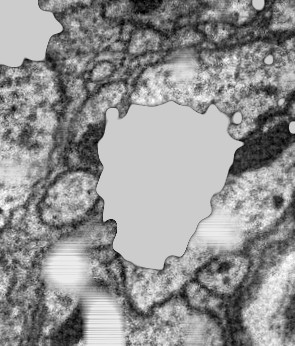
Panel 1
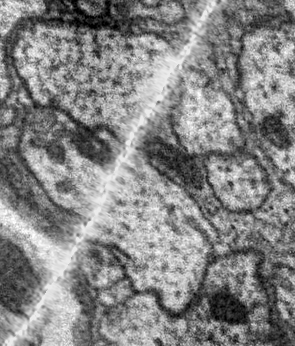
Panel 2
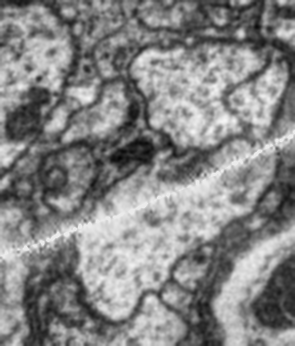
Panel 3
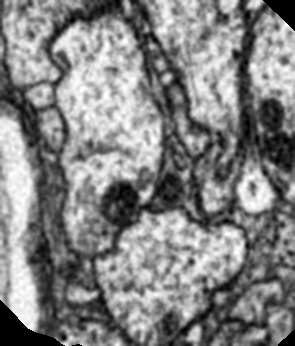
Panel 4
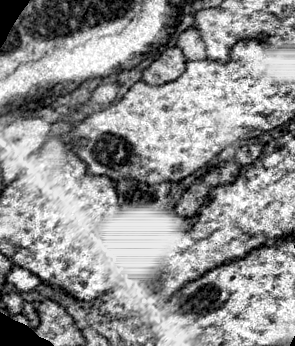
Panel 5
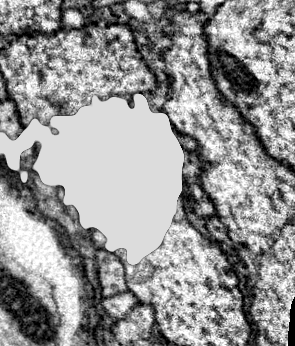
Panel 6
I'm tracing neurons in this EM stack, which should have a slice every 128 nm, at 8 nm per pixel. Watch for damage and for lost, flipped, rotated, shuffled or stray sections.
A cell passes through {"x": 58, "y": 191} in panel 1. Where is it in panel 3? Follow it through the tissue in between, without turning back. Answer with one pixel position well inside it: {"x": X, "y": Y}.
{"x": 80, "y": 170}

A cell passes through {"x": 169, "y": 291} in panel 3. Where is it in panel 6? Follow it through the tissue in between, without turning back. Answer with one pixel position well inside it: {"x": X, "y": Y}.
{"x": 122, "y": 303}

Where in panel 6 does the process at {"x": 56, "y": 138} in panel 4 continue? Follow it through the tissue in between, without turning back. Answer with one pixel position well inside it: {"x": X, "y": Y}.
{"x": 109, "y": 271}

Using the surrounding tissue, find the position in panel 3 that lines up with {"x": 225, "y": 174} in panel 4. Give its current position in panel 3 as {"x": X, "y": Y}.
{"x": 97, "y": 116}

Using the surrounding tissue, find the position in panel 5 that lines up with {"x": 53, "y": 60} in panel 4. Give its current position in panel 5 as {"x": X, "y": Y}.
{"x": 224, "y": 49}

